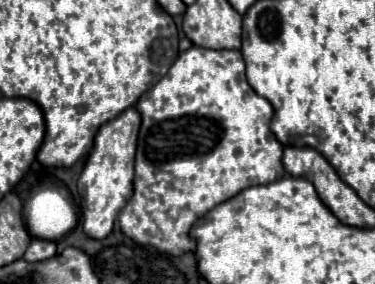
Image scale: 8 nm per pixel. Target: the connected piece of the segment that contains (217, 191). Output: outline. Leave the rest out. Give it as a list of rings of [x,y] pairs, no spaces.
[[[190,47],[178,55],[158,85],[138,99],[136,107],[142,113],[142,129],[136,151],[134,193],[118,215],[122,231],[136,243],[156,247],[168,255],[194,251],[194,241],[188,237],[188,229],[204,213],[236,197],[250,185],[272,183],[286,173],[282,163],[284,147],[270,129],[274,107],[264,97],[258,97],[248,85],[240,51]]]

